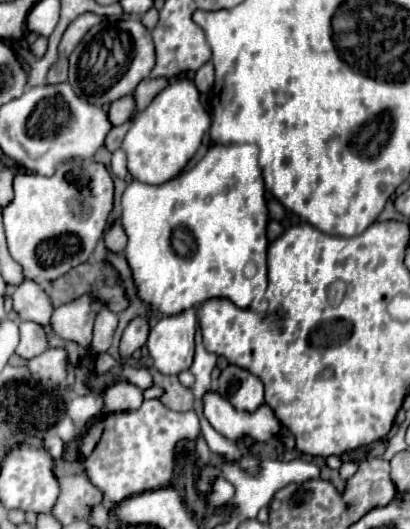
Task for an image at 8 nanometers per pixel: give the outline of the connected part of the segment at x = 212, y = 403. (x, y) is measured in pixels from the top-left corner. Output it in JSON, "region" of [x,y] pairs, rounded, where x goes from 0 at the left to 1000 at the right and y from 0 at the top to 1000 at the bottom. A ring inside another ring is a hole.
{"region":[[[527,737],[502,741],[493,760],[502,794],[517,802],[527,817],[537,817],[556,832],[580,832],[605,824],[624,836],[649,836],[683,817],[683,798],[663,783],[663,771],[654,764],[634,767],[620,779],[590,779],[576,775],[556,760],[556,752],[532,745]]]}

